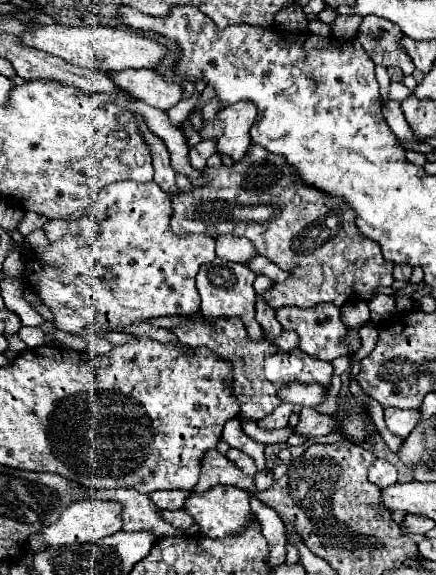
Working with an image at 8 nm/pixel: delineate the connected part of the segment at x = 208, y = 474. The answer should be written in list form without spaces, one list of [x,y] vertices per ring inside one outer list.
[[[216,449],[206,451],[202,457],[202,473],[200,473],[200,481],[196,483],[194,491],[202,493],[212,485],[236,485],[242,487],[246,491],[254,489],[252,477],[244,475],[234,463],[230,463],[222,453],[218,453]]]

